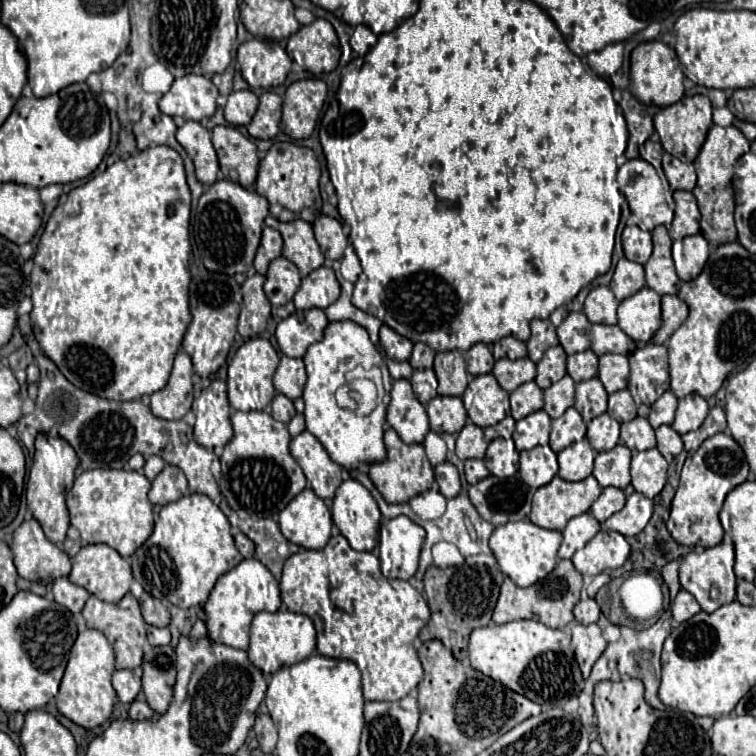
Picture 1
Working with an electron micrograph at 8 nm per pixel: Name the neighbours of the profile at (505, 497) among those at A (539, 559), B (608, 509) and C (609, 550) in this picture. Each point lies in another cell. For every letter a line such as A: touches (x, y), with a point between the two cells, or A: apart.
A: touches (510, 520)
B: apart
C: apart

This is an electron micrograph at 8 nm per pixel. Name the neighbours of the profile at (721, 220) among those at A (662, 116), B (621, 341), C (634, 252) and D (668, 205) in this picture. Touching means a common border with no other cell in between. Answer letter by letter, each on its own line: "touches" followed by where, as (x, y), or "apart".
A: touches (702, 144)
B: apart
C: apart
D: apart

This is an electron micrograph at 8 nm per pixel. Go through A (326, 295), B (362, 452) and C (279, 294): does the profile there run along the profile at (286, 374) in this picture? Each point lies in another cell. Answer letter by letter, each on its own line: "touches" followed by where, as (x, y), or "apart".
A: apart
B: touches (306, 376)
C: apart

